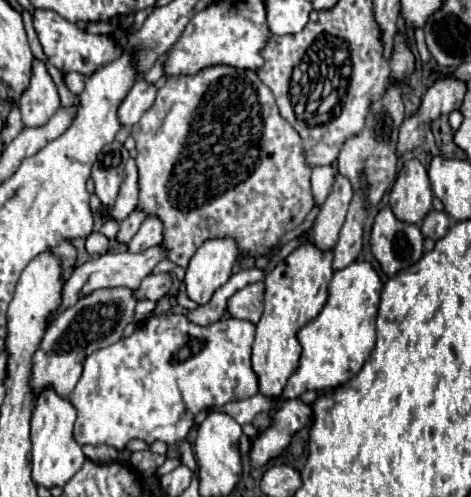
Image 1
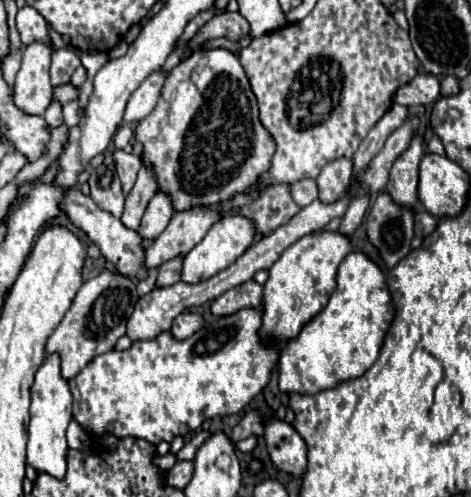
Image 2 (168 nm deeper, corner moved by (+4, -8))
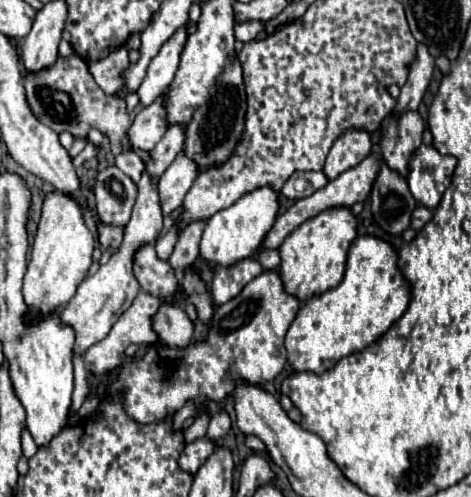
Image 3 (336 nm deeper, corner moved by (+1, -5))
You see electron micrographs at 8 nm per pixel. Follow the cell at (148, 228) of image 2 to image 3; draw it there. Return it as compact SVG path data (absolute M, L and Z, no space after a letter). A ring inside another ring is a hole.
M180 153L180 157L176 157L176 161L164 171L164 175L158 181L160 207L164 217L182 205L196 175L196 165L192 165L192 161L184 157L184 153Z

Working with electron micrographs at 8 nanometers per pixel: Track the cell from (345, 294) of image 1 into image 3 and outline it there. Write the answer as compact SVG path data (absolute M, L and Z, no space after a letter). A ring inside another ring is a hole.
M356 237L342 283L318 297L308 299L286 333L288 363L294 371L324 373L342 357L374 345L406 311L410 287L396 265L394 249L376 237Z

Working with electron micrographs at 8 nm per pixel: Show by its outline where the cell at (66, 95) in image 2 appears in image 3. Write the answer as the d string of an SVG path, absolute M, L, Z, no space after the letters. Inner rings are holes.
M72 55L68 59L56 61L52 69L44 69L44 73L26 73L24 71L24 87L28 103L34 111L34 115L44 121L48 127L52 127L56 133L70 131L72 135L86 135L90 127L98 127L108 137L111 150L114 155L114 165L124 171L134 183L140 181L144 173L142 159L124 148L122 139L126 137L126 131L130 129L132 121L126 113L126 103L122 99L108 97L92 79L92 75L86 69L86 61L78 55Z

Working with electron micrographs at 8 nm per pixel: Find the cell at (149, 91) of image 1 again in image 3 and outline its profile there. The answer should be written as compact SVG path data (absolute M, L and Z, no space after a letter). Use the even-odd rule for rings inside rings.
M180 29L172 37L172 41L168 41L168 45L164 45L160 49L160 53L150 61L148 73L138 89L138 97L140 97L142 107L152 105L162 93L166 93L166 89L172 83L174 73L178 69L180 51L182 51L184 43L186 43L186 29Z

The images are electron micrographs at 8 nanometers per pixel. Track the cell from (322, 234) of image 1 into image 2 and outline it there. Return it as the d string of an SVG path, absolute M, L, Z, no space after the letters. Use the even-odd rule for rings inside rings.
M341 158L341 160L331 160L321 174L317 176L317 186L319 186L319 198L321 202L335 202L339 200L345 190L349 188L353 176L353 160L351 158Z

